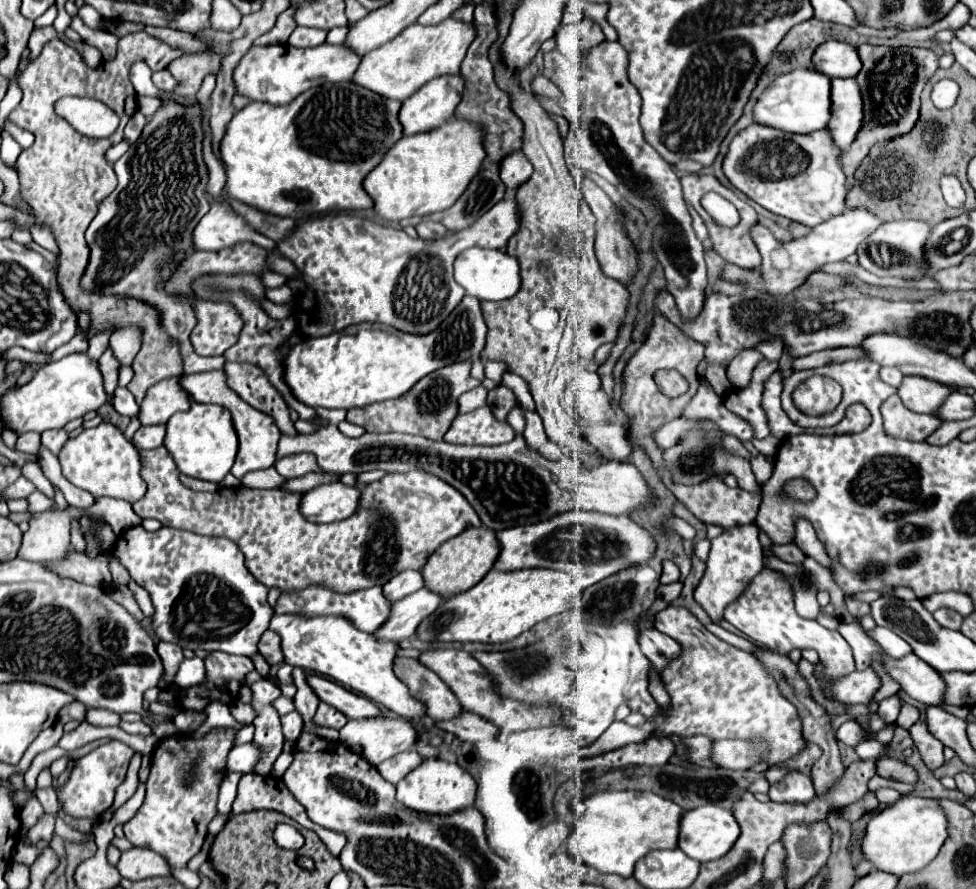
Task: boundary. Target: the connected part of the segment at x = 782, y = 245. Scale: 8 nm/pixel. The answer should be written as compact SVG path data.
M846 209L844 213L830 217L828 221L816 225L810 233L790 239L790 241L778 241L764 225L756 225L752 229L752 239L762 255L762 265L756 269L743 269L733 264L724 266L722 279L738 284L744 284L752 289L758 289L762 293L768 293L772 297L786 297L790 295L796 287L804 283L804 279L818 267L826 263L836 263L844 261L848 255L847 261L855 264L858 262L858 256L854 253L860 241L864 241L876 227L880 225L880 219L866 209Z

